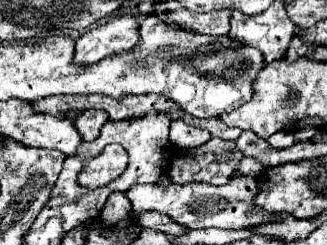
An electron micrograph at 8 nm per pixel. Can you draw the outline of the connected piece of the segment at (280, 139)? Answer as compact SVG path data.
M278 131L278 133L274 133L274 135L268 139L268 143L270 143L274 149L286 149L286 147L292 147L292 145L296 143L296 139L294 139L294 135L292 135L290 131Z

